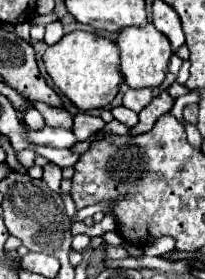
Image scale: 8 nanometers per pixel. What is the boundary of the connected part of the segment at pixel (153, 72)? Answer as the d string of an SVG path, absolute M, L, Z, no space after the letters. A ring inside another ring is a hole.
M151 22L143 28L123 28L119 32L117 46L121 50L121 74L131 88L155 88L165 80L169 58L173 54L171 42L165 34L159 34Z

